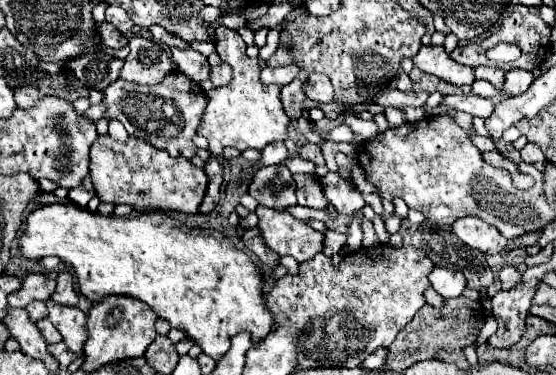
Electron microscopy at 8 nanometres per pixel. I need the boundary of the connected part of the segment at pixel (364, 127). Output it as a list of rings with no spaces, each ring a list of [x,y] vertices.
[[[346,113],[344,123],[351,127],[357,135],[363,137],[363,141],[371,141],[375,139],[375,135],[379,133],[377,131],[377,125],[373,121],[363,121],[359,117],[353,117],[353,115]]]

